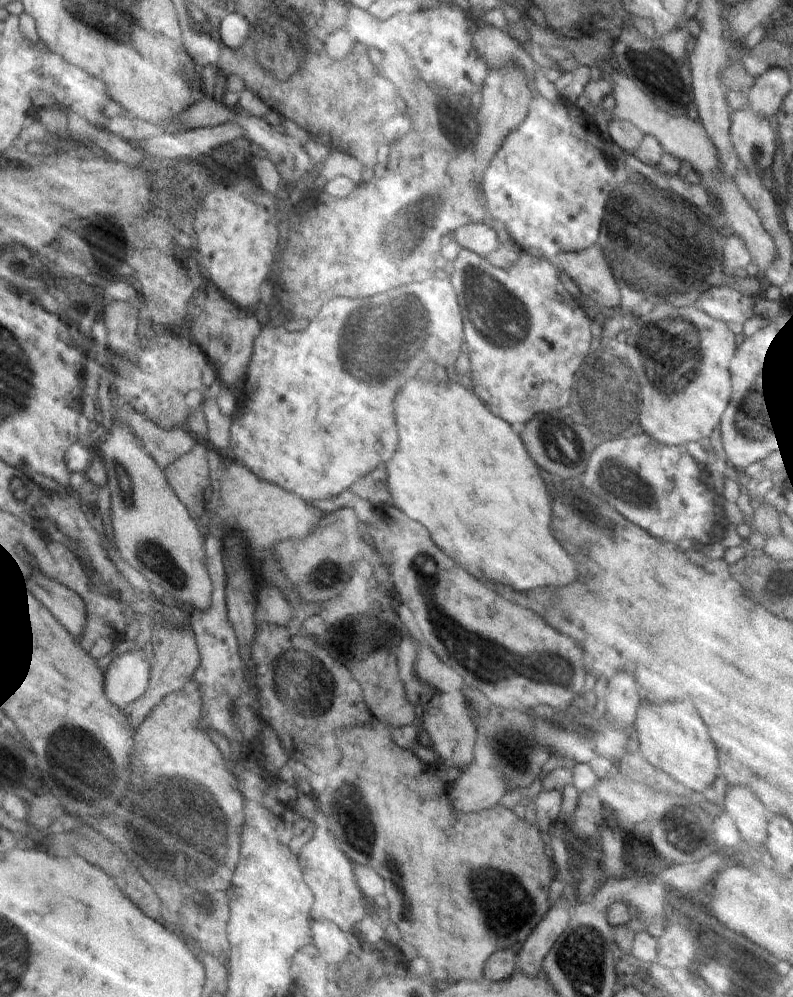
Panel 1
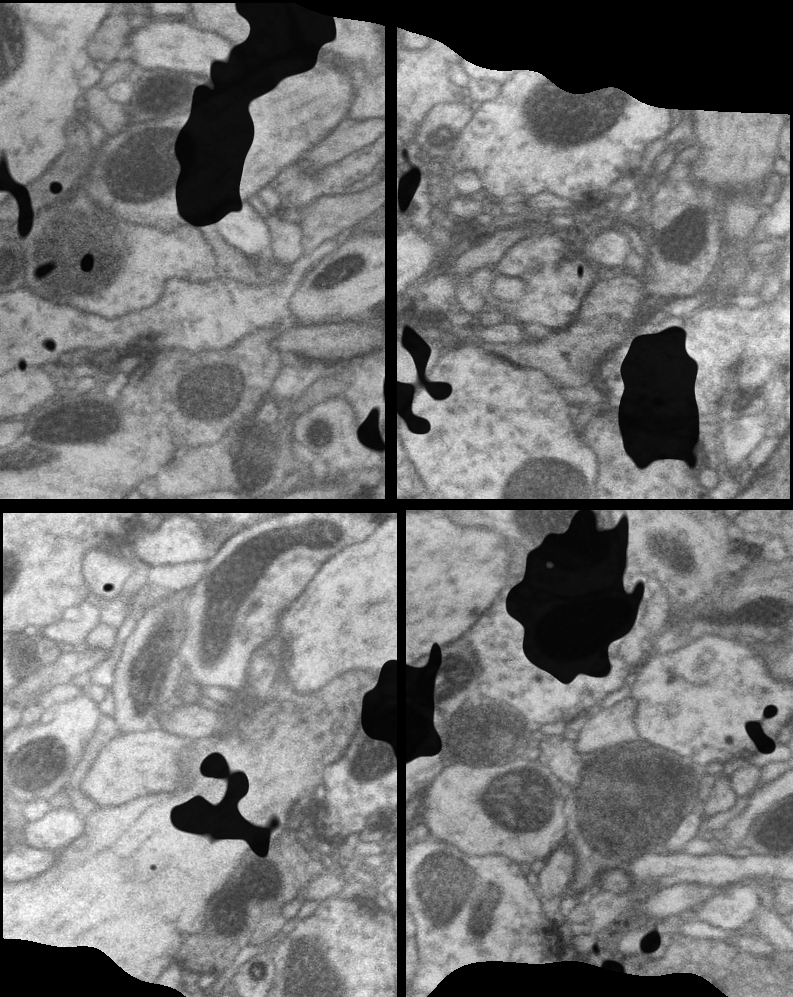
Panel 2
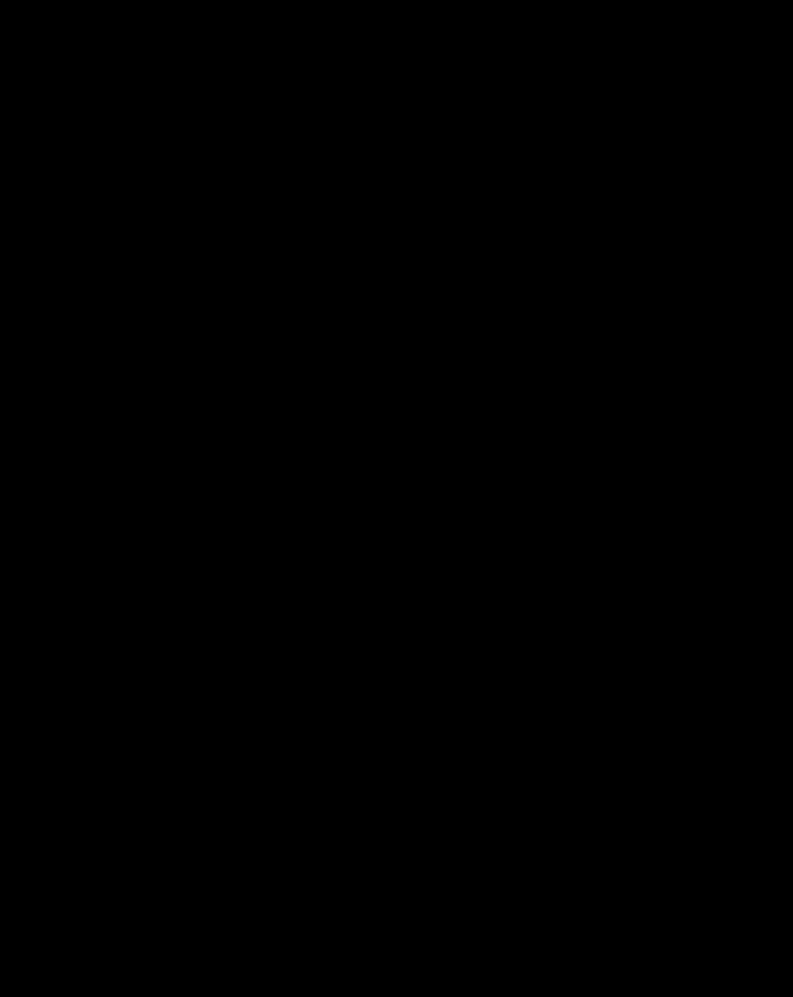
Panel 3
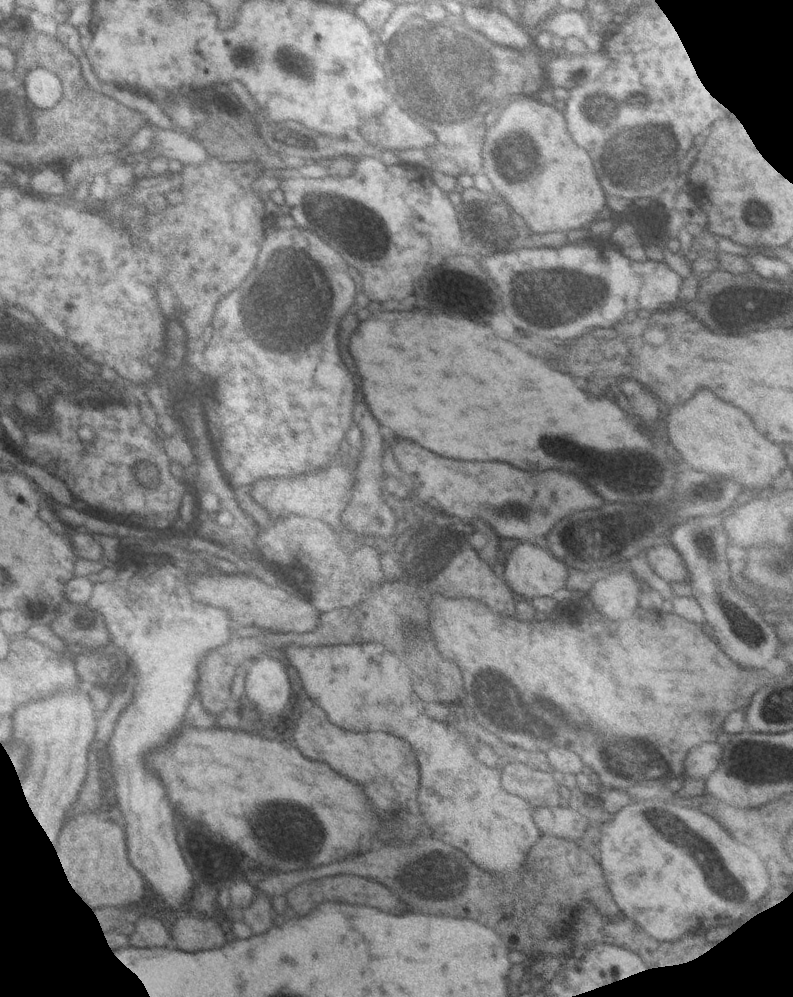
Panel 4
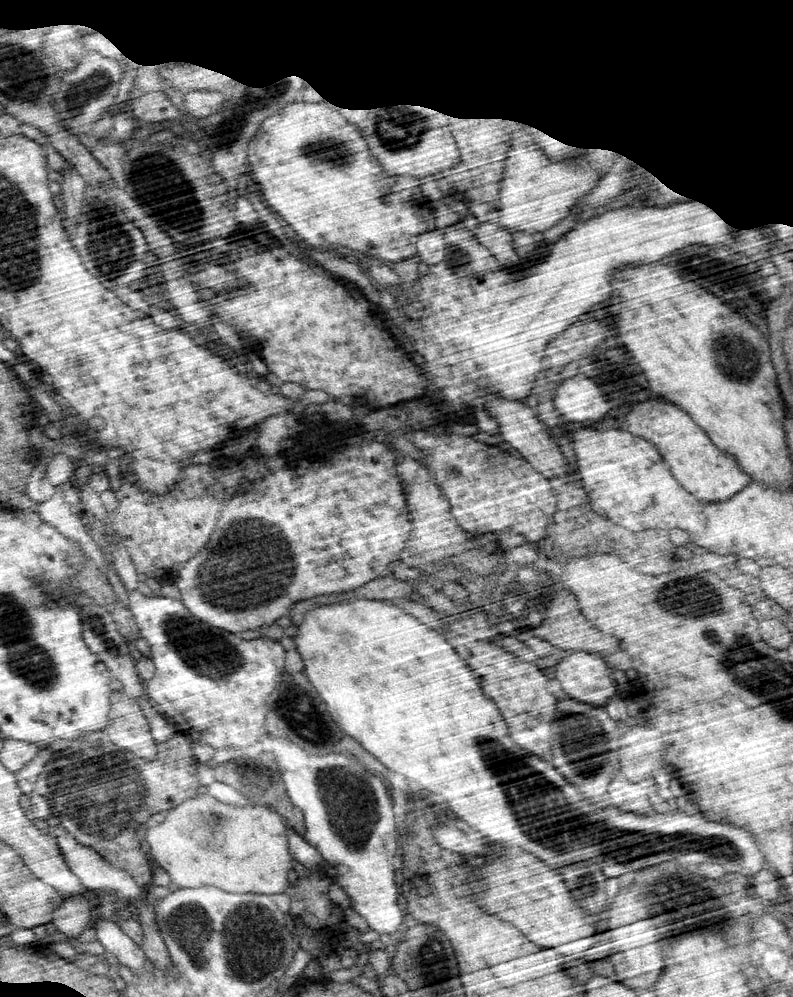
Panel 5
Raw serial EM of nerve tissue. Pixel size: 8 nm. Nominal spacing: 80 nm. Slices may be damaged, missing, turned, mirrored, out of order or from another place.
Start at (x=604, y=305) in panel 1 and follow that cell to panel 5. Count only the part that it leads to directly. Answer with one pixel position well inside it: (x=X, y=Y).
(x=129, y=727)

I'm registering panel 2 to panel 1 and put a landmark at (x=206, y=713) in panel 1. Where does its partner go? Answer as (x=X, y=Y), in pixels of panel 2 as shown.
(x=192, y=289)

